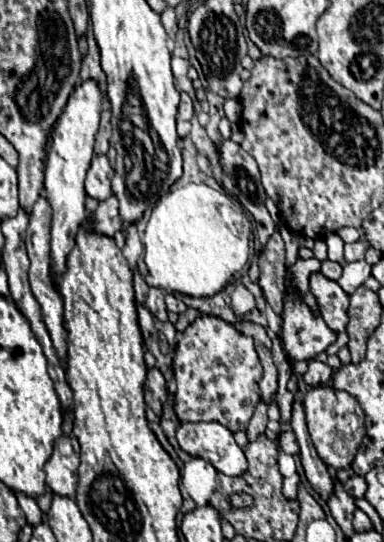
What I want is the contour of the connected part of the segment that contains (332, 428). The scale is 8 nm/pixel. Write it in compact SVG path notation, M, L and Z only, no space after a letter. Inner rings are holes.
M317 386L311 388L305 398L303 398L303 410L307 416L307 428L311 442L317 448L319 458L335 470L347 468L353 462L353 456L365 436L365 416L359 404L355 402L353 396L347 392L337 392L333 386Z

